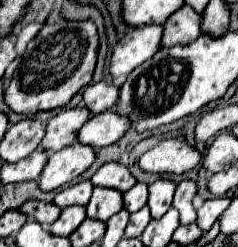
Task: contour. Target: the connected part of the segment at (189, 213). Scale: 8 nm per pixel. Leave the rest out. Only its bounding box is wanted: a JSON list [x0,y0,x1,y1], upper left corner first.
[173,180,197,224]

